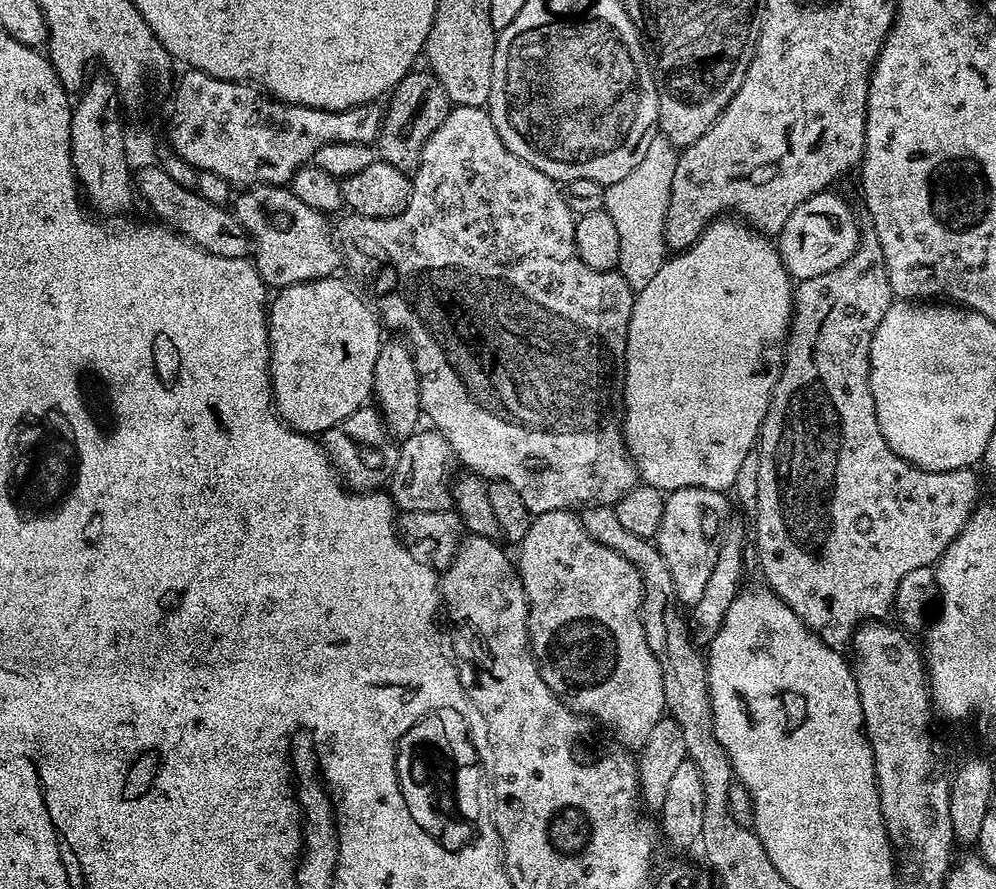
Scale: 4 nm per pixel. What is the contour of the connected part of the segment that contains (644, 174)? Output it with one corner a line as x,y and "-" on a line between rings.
658,134
650,142
642,162
621,178
619,182
607,185
604,190
604,211
610,214
614,226
618,230
618,262
616,268
626,282
630,282
633,293
642,291
662,270
666,259
666,245
664,243
664,231
666,230
666,210
670,206
670,186
674,186
674,166
678,166
678,149
671,144
663,134

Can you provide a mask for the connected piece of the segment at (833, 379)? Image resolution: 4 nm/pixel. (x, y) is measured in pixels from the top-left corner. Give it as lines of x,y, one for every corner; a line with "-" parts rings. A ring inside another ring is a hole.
861,223
858,246
854,250
854,254
846,262
842,262
842,266
838,266
838,270
830,270
826,274
818,274
818,278
802,280
795,285
792,293
792,322
788,330
787,341
784,345
784,362
780,366
780,377
772,391
770,406
766,410
766,418
760,427
758,449
761,454
761,461
759,463
757,512
754,517
754,523
756,523
756,552
760,555
760,568
764,571
763,583
772,589
773,594
775,594
777,598
782,602
786,602
786,606
790,606
790,610
794,610
794,614
798,614
800,621
802,621
814,635
819,636
822,642
826,642
826,646
837,650
847,649
849,645
851,645
852,633
855,632
861,624
869,620
879,620
887,617
887,612
889,615
889,613
893,611
896,602
898,582
902,578
906,578
906,574
910,574
910,570
918,570
919,568
927,568
935,565
943,552
950,546
950,542
954,542
954,538
964,529
969,517
972,516
972,509
978,502
978,497
976,497
976,476
972,468
959,468
953,472
928,472
926,469
906,462
898,454
894,454
894,450
890,450
886,438
882,438
882,430
878,426
878,418
874,410
874,394
870,394
870,342
872,341
874,330
878,330
878,322
882,322
882,318
886,318
886,310
892,303
894,303
894,297
892,287
890,286
890,278
886,274
886,258
882,258
882,242
878,242
878,234
872,228
871,223

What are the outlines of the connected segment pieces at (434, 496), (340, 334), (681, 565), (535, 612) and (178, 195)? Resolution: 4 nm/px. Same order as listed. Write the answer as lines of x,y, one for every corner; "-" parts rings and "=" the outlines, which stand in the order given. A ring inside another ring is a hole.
418,430
408,436
400,444
398,466
394,466
394,474
390,481
390,495
393,505
400,512
414,510
442,510
452,508
452,489
448,472
444,467
453,459
452,448
441,432
435,430
=
331,275
279,289
266,309
272,402
277,416
296,432
322,434
354,414
354,410
365,407
372,396
374,362
382,343
382,321
367,299
364,301
350,285
336,279
=
679,488
664,498
662,522
654,537
656,548
670,566
670,578
674,578
674,594
681,605
691,606
702,598
706,582
714,570
714,562
720,549
718,541
725,531
724,519
728,516
727,495
705,488
=
566,508
550,510
541,516
533,515
530,530
526,530
526,538
518,545
518,552
520,552
518,571
528,599
528,645
532,647
532,656
536,659
536,665
542,674
542,682
546,682
546,686
550,686
552,693
560,697
573,712
587,714
597,725
605,724
606,727
613,728
617,738
626,747
639,750
646,742
646,737
650,735
650,730
654,730
654,726
666,714
662,690
662,666
658,666
658,658
654,658
646,642
646,634
640,621
640,603
644,600
644,583
640,572
630,561
622,558
622,554
610,550
610,546
602,546
592,538
580,525
579,515
=
159,166
135,169
134,188
142,199
148,203
159,223
169,227
174,232
185,236
192,244
197,244
210,254
218,254
222,258
245,258
250,252
248,233
238,222
235,211
225,205
215,205
199,195
195,187
179,184
173,173
167,173

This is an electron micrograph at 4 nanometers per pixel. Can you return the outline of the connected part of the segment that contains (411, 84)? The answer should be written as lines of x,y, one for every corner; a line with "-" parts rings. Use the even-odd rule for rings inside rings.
427,70
409,71
387,97
382,126
379,128
379,137
375,143
379,159
394,166
395,169
409,174
415,173
420,165
423,146
434,130
445,121
451,107
451,100
435,75

